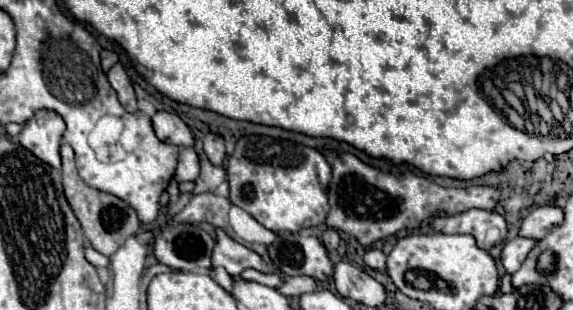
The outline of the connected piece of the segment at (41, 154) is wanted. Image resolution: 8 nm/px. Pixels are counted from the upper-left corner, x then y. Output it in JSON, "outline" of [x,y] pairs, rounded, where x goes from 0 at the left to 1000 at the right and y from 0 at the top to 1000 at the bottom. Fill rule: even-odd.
{"outline":[[[65,358],[40,410],[33,435],[33,461],[54,487],[75,526],[103,545],[103,468],[110,448],[113,397],[96,358]]]}

